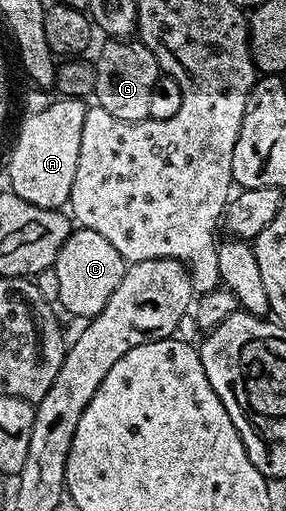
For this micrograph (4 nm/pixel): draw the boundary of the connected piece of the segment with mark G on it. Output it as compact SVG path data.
M109 39L98 51L93 61L95 87L93 97L96 104L107 115L124 121L148 121L151 90L159 75L159 57L139 39Z

